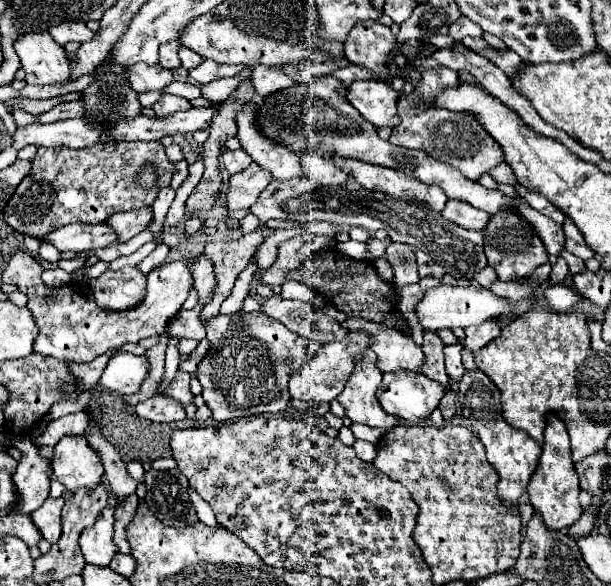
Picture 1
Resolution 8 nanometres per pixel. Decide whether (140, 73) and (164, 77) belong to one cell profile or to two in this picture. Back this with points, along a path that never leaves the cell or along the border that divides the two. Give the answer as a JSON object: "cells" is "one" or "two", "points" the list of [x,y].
{"cells":"one","points":[[152,78]]}

